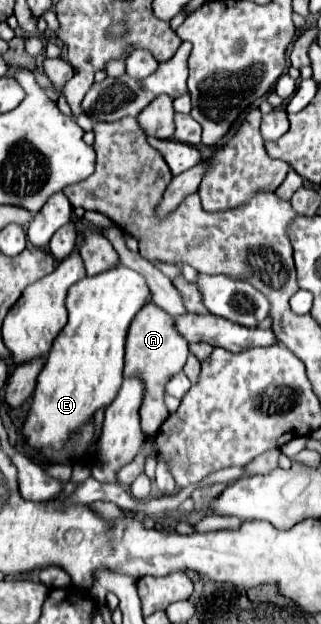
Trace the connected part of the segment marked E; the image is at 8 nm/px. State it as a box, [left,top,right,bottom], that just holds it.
[21,265,149,465]

